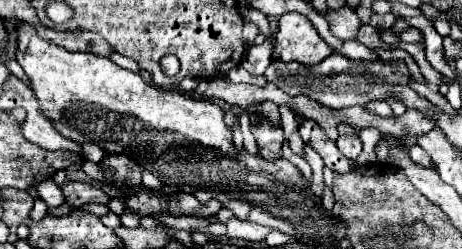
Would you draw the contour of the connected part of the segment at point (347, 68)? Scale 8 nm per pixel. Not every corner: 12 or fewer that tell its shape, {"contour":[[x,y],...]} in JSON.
{"contour":[[275,60],[265,78],[329,108],[387,100],[415,82],[403,60],[311,68]]}

